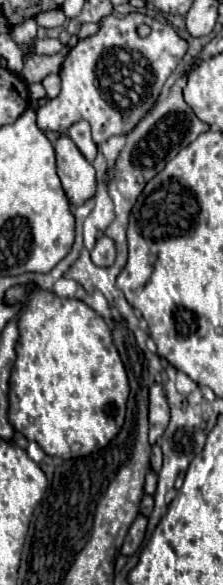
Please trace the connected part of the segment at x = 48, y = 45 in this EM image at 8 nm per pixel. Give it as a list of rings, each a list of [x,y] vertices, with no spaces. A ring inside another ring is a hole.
[[[35,40],[33,42],[33,52],[35,54],[57,54],[61,50],[61,42],[59,40]]]

